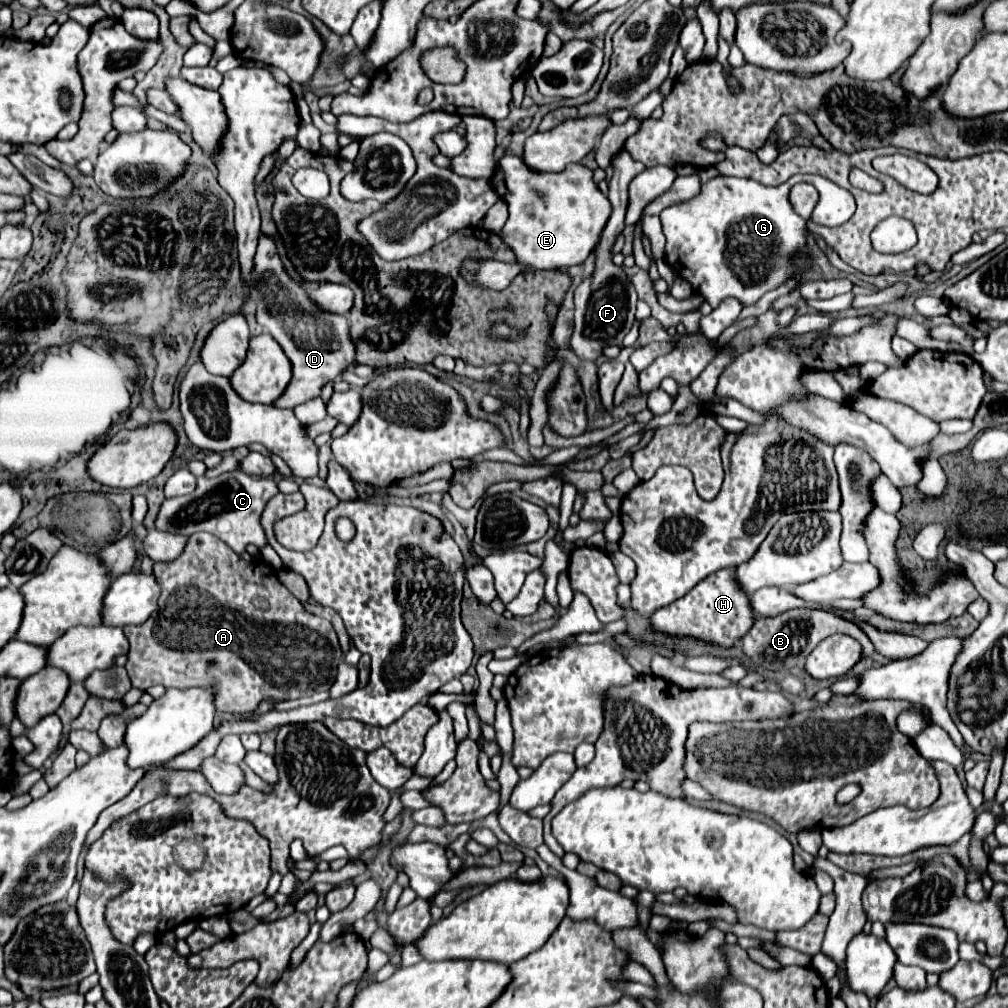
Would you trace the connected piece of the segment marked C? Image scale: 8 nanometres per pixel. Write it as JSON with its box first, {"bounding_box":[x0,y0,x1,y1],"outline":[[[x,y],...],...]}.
{"bounding_box":[155,470,279,554],"outline":[[[241,470],[225,472],[217,478],[199,476],[195,492],[163,502],[155,526],[157,530],[187,536],[195,532],[211,532],[227,542],[237,554],[243,554],[247,544],[255,544],[261,550],[263,546],[267,546],[267,536],[261,526],[261,514],[269,498],[277,492],[279,488],[271,478],[253,478]]]}

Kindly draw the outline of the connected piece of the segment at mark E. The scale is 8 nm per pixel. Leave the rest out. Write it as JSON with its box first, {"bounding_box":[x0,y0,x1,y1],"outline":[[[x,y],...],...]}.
{"bounding_box":[491,154,611,274],"outline":[[[505,154],[499,160],[495,174],[491,176],[491,186],[495,186],[499,198],[505,200],[509,208],[509,218],[499,236],[515,254],[517,274],[583,264],[585,258],[597,246],[603,226],[607,224],[607,218],[611,214],[611,204],[595,186],[593,172],[583,164],[571,164],[563,172],[547,174],[547,172],[535,172],[529,169],[521,160],[521,156]]]}

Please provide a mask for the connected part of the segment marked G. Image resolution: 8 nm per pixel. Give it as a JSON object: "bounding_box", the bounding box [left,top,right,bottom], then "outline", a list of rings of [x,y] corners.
{"bounding_box":[661,174,855,308],"outline":[[[797,174],[781,186],[763,186],[755,180],[719,176],[701,184],[701,192],[691,200],[673,204],[661,212],[663,234],[667,238],[667,264],[675,274],[685,278],[695,292],[705,296],[711,308],[717,308],[723,298],[735,298],[741,306],[751,306],[789,276],[801,278],[801,272],[789,268],[791,256],[805,248],[807,222],[793,210],[789,192],[803,181],[813,184],[819,192],[811,222],[841,226],[853,216],[855,200],[851,192],[823,176]]]}

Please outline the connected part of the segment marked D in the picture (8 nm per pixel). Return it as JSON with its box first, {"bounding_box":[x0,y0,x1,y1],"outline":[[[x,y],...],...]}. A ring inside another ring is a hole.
{"bounding_box":[247,232,355,408],"outline":[[[263,232],[259,236],[259,246],[257,246],[257,252],[255,252],[255,268],[251,270],[247,292],[249,292],[249,298],[253,298],[255,304],[257,304],[257,324],[261,324],[281,344],[287,358],[293,362],[293,378],[291,378],[285,394],[275,402],[277,408],[295,408],[295,406],[299,406],[307,400],[313,400],[313,398],[321,396],[321,388],[327,382],[333,382],[335,378],[341,376],[341,372],[355,366],[355,344],[351,342],[351,336],[349,336],[347,316],[319,310],[311,302],[309,292],[297,280],[293,280],[287,274],[281,258],[279,258],[275,238],[267,236]]]}

